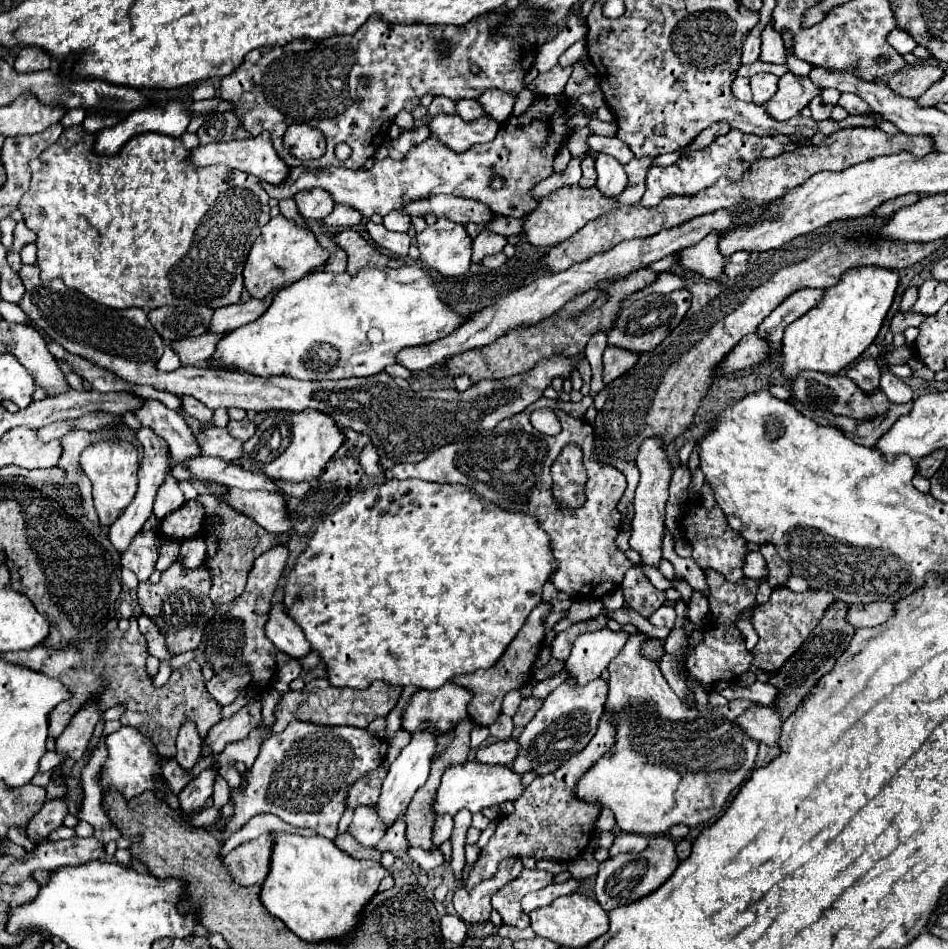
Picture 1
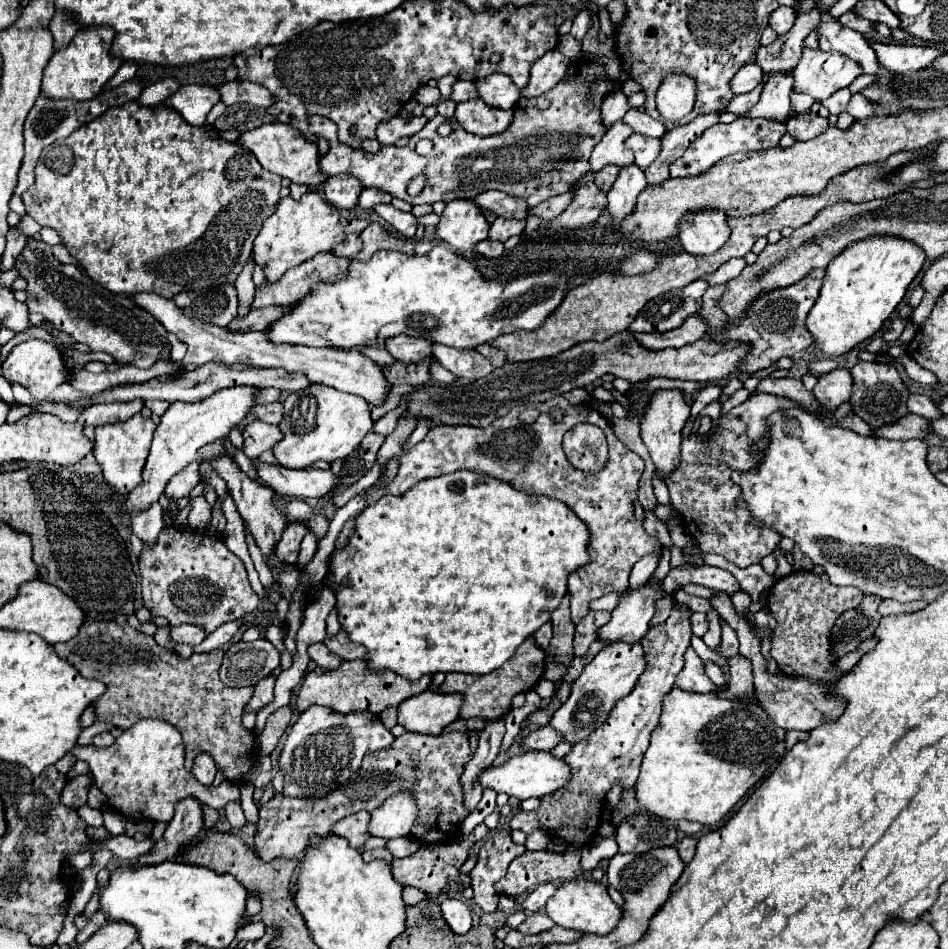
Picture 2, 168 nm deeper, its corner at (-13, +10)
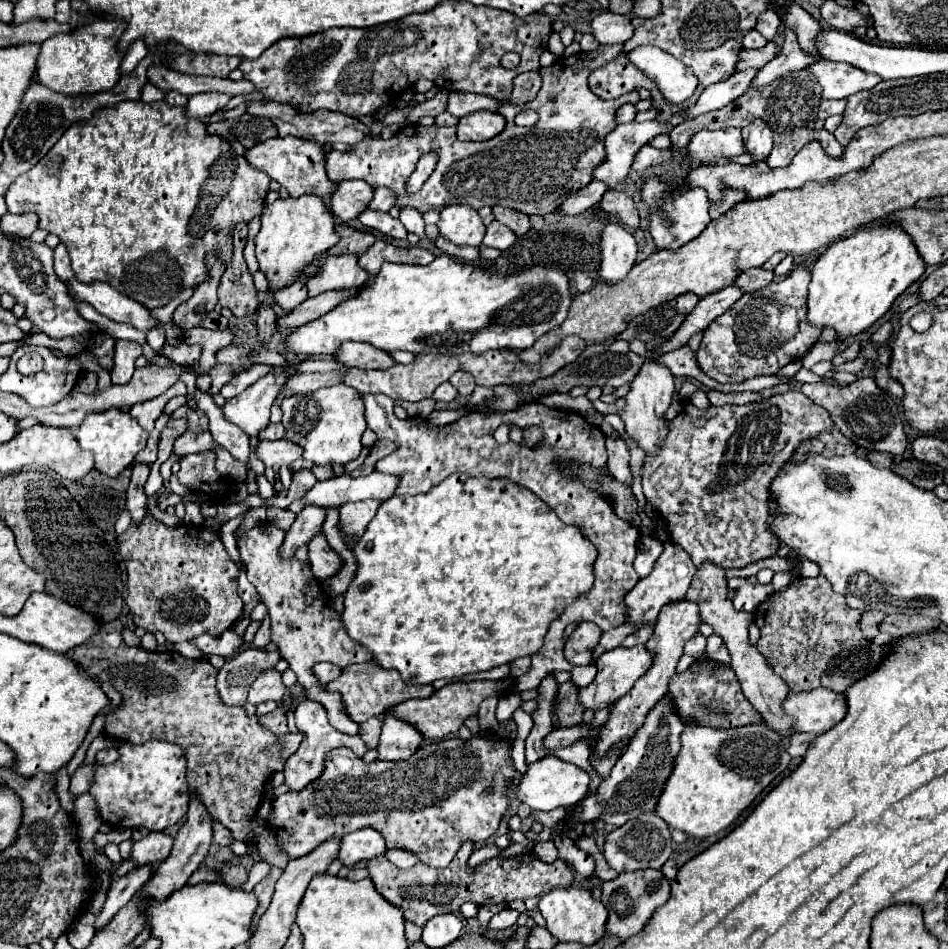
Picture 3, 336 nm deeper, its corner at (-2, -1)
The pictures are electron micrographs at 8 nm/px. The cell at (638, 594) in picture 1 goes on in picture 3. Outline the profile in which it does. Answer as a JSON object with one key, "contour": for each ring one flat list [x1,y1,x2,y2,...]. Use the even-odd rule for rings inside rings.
{"contour":[[646,626,646,628,640,628,640,630,638,630,638,632,634,632,632,636,628,636,628,638,626,638,626,640,624,640,620,646,624,646,624,648,630,648,630,646,646,644,646,642,650,640,650,636,652,636,652,630,654,630,652,626,650,626,650,628,648,628,648,626]]}

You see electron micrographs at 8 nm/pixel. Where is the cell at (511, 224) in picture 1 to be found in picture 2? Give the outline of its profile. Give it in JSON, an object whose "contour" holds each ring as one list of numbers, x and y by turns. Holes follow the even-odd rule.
{"contour":[[563,193,563,195,557,195,557,197,551,197,547,201,543,201,539,207,533,207,529,209,529,215,537,215,539,219,553,219,557,217,559,213,563,213,563,209,569,205,571,201,571,193]]}

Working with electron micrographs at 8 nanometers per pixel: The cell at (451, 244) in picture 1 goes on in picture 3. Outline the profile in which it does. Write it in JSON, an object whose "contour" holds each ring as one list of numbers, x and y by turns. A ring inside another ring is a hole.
{"contour":[[446,206,440,212,438,228,440,236,460,246,480,246,486,232,486,226,482,224,478,212,468,206]]}

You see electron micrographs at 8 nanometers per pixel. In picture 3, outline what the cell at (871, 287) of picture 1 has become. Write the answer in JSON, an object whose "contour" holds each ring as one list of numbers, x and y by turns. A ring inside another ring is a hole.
{"contour":[[888,222,860,228,854,234,836,240,816,258,808,286,808,320,818,328,832,326,842,338,872,326,926,270,914,240,902,226]]}

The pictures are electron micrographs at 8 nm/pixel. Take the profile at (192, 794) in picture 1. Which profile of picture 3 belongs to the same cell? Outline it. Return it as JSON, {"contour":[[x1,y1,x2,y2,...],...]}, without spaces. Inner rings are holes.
{"contour":[[140,866,138,870,132,870,130,874,116,878,108,890,108,898,106,898,104,908,94,922,94,930,104,928,116,916,116,912,148,882,150,876,152,876,152,868]]}

